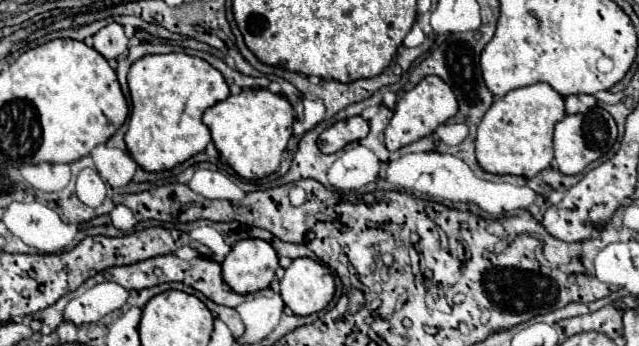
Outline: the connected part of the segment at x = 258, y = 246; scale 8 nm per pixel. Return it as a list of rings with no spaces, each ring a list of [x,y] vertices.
[[[263,239],[237,241],[231,253],[221,263],[225,283],[241,295],[269,287],[279,269],[275,249]]]

